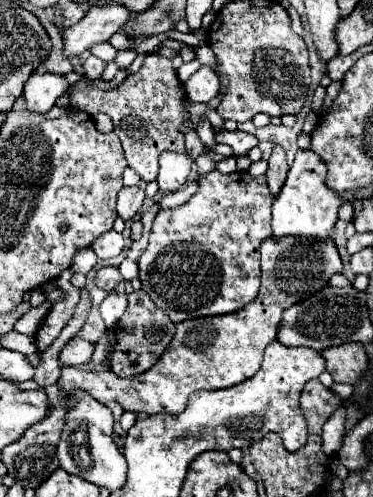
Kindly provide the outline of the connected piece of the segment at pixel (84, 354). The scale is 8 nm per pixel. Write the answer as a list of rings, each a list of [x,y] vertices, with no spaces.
[[[73,337],[63,347],[59,359],[61,359],[61,365],[81,365],[91,359],[91,353],[93,353],[93,343],[85,341],[81,337]]]

